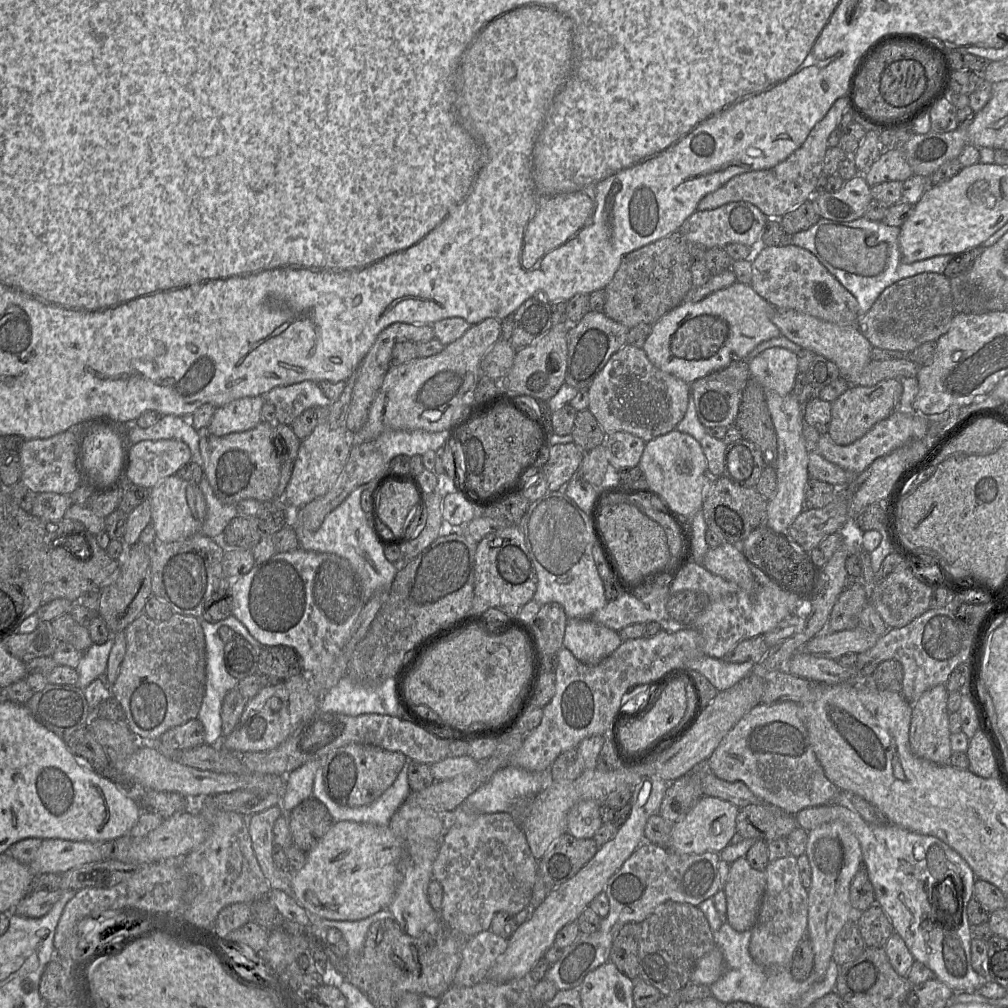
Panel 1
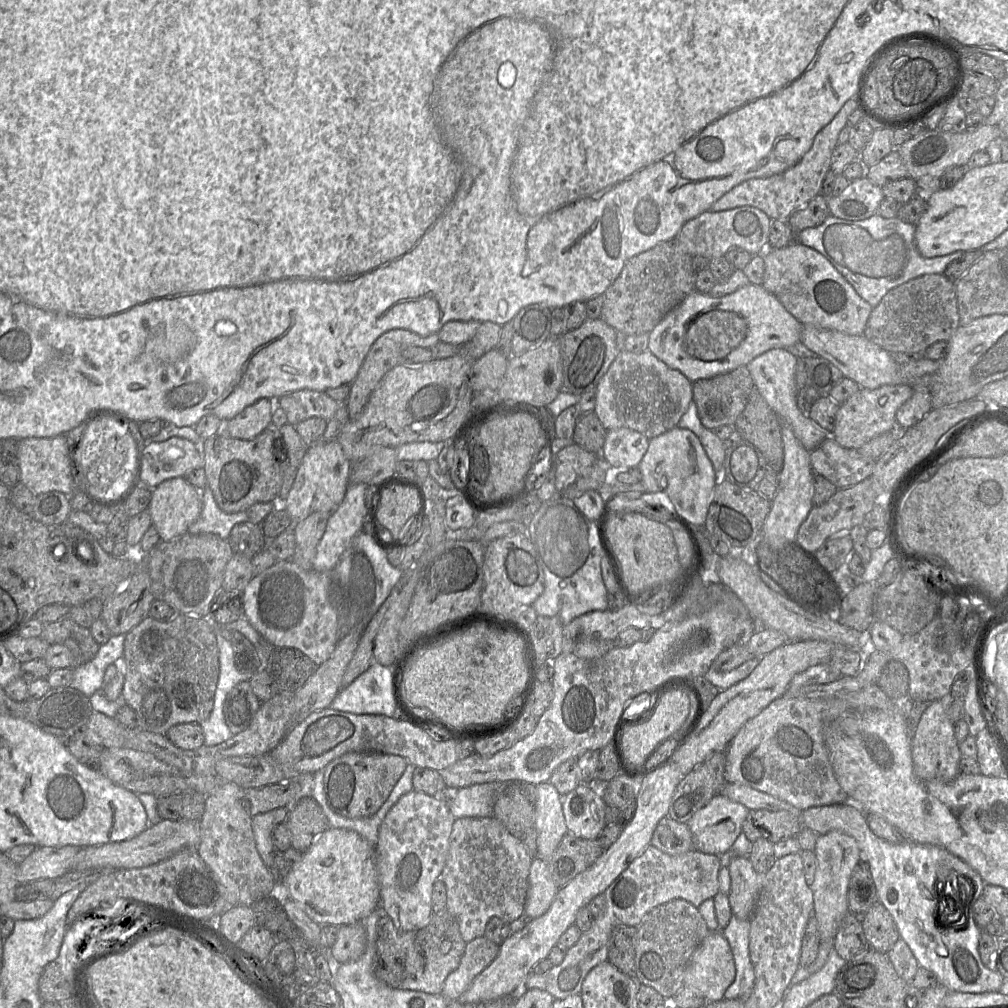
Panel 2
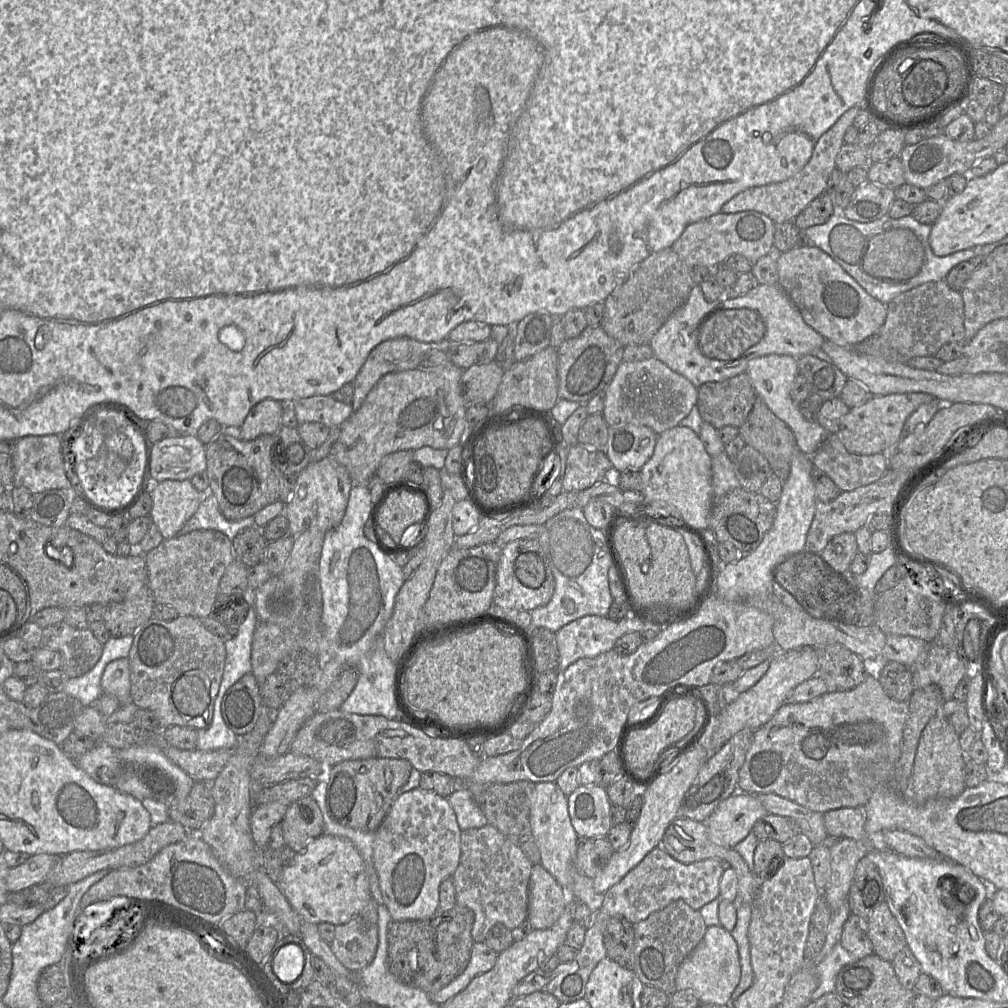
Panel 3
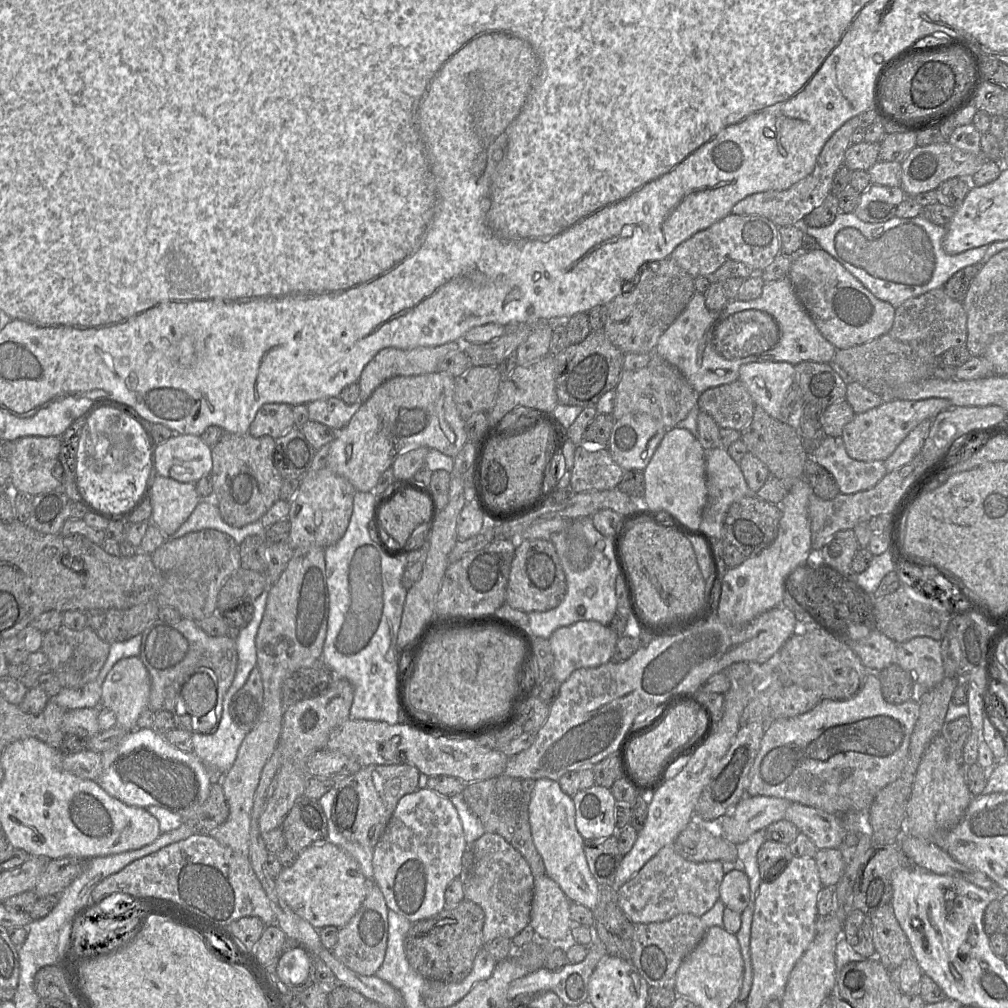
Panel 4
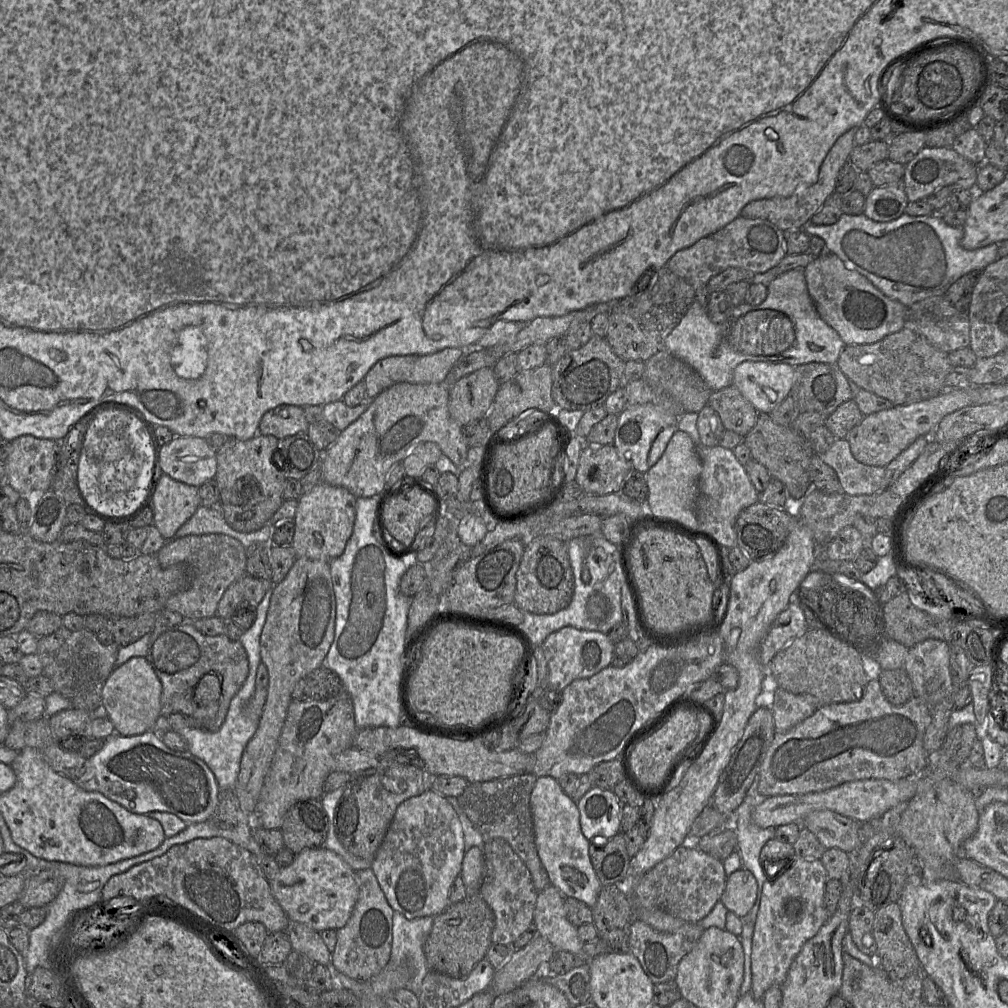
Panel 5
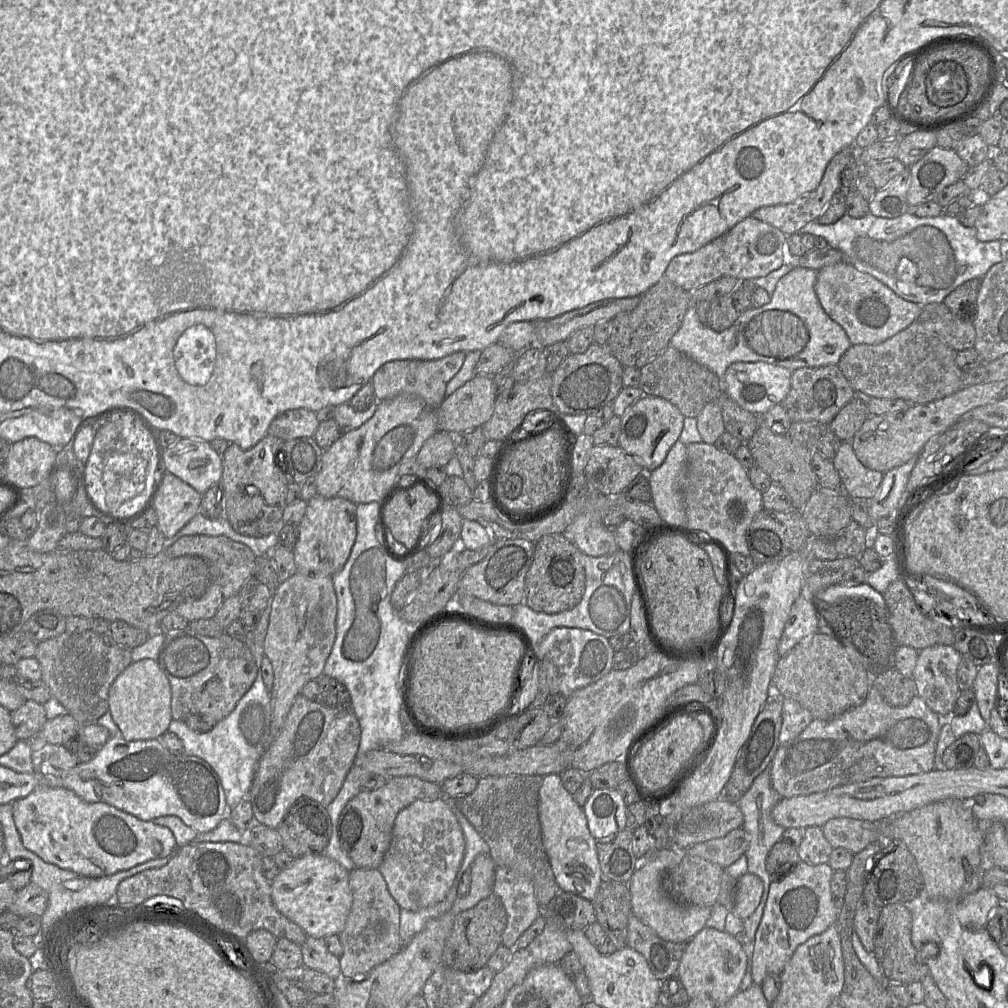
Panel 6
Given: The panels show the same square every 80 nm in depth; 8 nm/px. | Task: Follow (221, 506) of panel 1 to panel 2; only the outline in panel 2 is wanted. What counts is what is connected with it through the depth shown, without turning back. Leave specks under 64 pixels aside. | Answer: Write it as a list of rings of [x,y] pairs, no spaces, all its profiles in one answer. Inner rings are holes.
[[[208,486],[200,491],[202,509],[197,520],[188,528],[188,533],[213,533],[223,539],[228,539],[231,529],[236,524],[248,520],[246,513],[222,511]]]

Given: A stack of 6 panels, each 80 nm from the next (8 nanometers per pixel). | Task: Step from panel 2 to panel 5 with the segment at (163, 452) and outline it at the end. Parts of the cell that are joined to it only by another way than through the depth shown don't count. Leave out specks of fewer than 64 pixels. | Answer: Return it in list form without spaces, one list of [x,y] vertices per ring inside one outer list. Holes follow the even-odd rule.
[[[175,436],[157,450],[158,464],[162,472],[172,479],[200,487],[215,479],[216,451],[204,438]]]

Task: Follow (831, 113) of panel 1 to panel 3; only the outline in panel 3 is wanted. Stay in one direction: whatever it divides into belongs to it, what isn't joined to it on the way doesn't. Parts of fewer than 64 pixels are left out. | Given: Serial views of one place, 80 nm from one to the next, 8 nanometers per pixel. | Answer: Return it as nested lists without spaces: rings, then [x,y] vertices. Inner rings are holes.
[[[853,106],[818,139],[811,158],[807,164],[792,177],[775,183],[748,188],[730,200],[721,208],[722,213],[735,213],[753,210],[768,216],[774,223],[793,222],[795,217],[804,210],[815,198],[826,193],[827,182],[831,172],[836,168],[836,157],[844,144],[844,134],[852,126],[862,106]]]

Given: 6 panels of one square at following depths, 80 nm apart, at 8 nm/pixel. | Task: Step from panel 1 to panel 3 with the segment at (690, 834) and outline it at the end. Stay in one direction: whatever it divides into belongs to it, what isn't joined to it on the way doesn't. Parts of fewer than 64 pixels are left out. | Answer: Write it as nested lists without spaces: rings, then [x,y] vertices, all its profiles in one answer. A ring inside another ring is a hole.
[[[737,791],[722,801],[703,823],[713,843],[733,848],[767,814],[762,803],[753,794]]]

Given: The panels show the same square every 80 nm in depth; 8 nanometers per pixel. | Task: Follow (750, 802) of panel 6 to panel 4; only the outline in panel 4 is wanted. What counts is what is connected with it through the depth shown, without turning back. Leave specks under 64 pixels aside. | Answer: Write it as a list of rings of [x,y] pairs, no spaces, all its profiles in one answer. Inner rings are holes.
[[[761,829],[750,835],[746,841],[736,844],[738,860],[743,864],[743,870],[749,877],[750,901],[753,903],[753,912],[755,899],[759,892],[759,886],[762,878],[757,863],[757,852],[760,846],[766,841],[764,829]]]

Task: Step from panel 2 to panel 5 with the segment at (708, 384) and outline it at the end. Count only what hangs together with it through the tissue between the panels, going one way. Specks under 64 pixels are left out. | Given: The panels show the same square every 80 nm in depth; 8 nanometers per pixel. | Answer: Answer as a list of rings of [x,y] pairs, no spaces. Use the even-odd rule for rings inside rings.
[[[734,386],[713,391],[708,399],[726,430],[747,435],[754,427],[758,411]]]

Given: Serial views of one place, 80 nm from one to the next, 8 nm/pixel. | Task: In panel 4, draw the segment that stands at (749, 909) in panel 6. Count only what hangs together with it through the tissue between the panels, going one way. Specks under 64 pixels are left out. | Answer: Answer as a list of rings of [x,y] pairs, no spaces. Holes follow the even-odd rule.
[[[733,869],[723,877],[719,900],[723,904],[741,914],[750,901],[749,877],[744,870]]]

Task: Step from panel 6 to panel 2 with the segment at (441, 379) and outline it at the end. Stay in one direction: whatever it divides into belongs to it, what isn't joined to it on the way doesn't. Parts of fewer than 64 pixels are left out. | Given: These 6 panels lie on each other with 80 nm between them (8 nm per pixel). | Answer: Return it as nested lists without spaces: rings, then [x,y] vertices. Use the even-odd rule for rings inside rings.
[[[393,329],[382,334],[371,346],[363,364],[361,365],[357,377],[351,383],[351,392],[346,400],[349,418],[356,418],[364,409],[370,395],[376,389],[385,374],[395,366],[402,364],[402,351],[409,346],[419,346],[430,348],[440,341],[438,334],[430,336],[420,336],[407,329]]]

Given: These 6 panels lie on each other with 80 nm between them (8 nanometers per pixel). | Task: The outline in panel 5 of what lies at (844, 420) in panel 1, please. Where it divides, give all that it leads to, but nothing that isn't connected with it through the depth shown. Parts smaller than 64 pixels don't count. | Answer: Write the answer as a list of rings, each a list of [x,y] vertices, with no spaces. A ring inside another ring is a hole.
[[[947,389],[928,400],[894,407],[864,416],[845,437],[854,458],[869,466],[886,467],[920,436],[931,436],[941,420],[948,414],[973,405],[966,389]]]

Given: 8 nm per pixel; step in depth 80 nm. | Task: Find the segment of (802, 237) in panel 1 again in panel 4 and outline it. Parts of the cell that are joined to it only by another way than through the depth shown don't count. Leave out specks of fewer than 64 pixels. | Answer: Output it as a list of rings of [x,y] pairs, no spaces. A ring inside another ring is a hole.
[[[840,211],[835,220],[828,226],[805,226],[803,229],[804,234],[813,236],[819,243],[820,248],[840,262],[876,298],[888,302],[894,308],[899,307],[910,298],[933,289],[943,288],[949,278],[958,270],[980,263],[987,251],[987,245],[983,245],[959,254],[947,254],[942,247],[946,227],[933,224],[921,215],[912,218],[895,216],[885,222],[869,223],[860,220],[854,213]]]

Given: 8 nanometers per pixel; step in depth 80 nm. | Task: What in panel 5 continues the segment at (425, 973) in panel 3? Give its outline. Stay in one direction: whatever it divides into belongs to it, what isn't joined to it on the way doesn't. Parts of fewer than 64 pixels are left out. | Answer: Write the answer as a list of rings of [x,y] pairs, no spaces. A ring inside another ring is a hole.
[[[479,893],[450,904],[434,917],[431,931],[423,946],[429,970],[457,979],[467,977],[477,963],[486,957],[492,944],[494,926],[494,912]]]

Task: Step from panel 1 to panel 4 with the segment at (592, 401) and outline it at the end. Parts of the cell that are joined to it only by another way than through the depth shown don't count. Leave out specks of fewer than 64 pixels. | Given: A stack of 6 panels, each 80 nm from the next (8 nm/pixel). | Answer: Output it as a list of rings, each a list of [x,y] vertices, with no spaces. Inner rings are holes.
[[[648,366],[637,371],[623,370],[615,390],[612,416],[615,420],[629,413],[646,413],[659,420],[666,429],[684,420],[697,405],[699,394],[681,373],[668,377]]]

